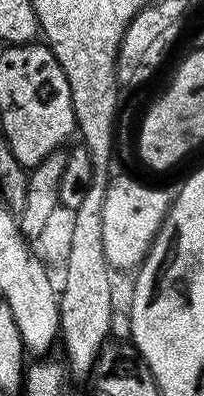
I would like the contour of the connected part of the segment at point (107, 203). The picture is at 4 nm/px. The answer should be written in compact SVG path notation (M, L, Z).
M124 177L121 181L113 180L108 186L108 194L104 200L104 214L102 215L102 243L106 251L106 259L113 270L129 269L135 270L148 254L148 249L160 229L160 224L164 222L164 216L168 213L170 204L170 193L164 189L151 189L148 185L143 185L140 181L131 181Z

